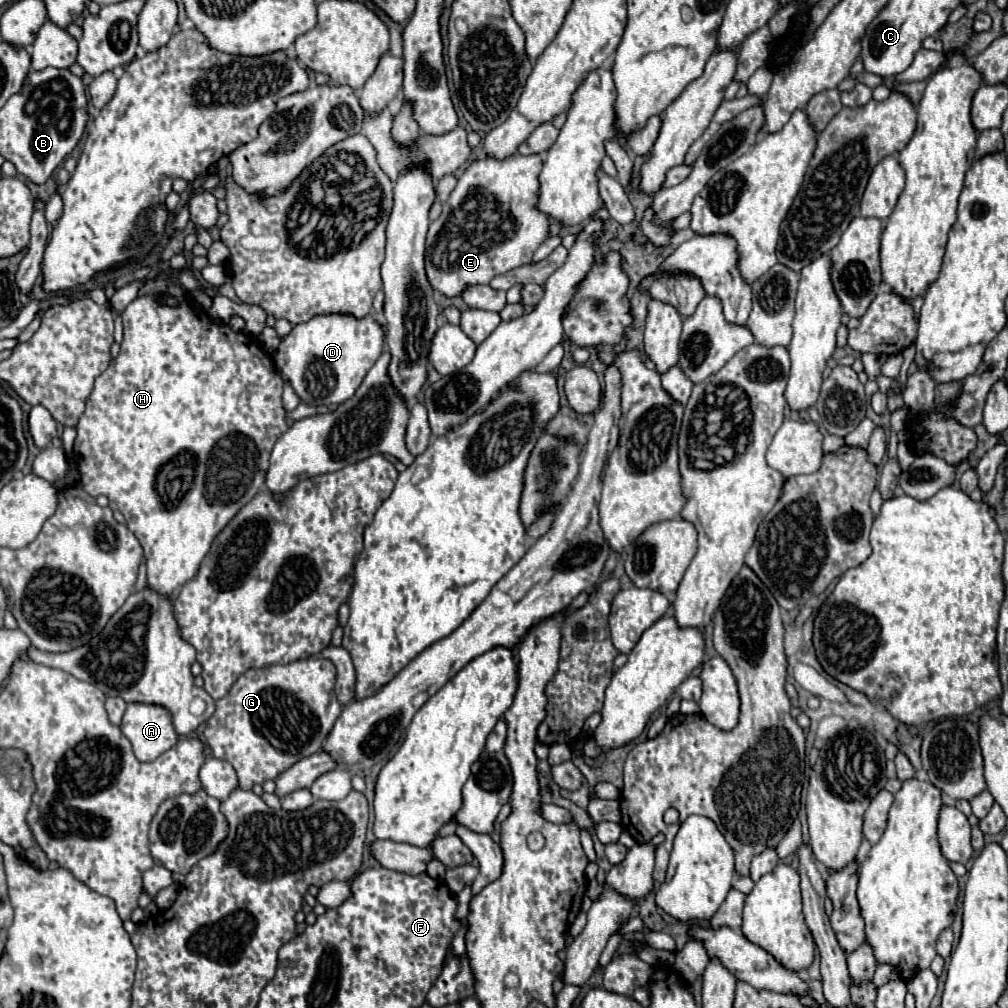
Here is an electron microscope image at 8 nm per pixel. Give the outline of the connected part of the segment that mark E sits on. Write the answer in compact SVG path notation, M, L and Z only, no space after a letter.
M514 153L506 159L484 157L468 165L468 169L460 175L456 189L446 199L442 215L430 223L426 239L426 273L434 289L442 291L446 297L456 297L468 285L490 283L494 275L502 275L532 261L534 251L546 241L550 229L550 217L538 209L540 169L542 157L538 153L528 157Z

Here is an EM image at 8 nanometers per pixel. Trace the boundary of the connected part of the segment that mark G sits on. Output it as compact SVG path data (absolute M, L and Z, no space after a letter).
M310 657L288 665L248 669L230 693L216 701L216 711L206 721L204 737L212 755L236 769L242 789L276 779L296 761L320 751L342 711L334 683L336 667L328 659Z

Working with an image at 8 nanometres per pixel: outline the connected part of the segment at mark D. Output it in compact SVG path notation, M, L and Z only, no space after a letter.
M348 313L316 315L280 339L274 353L278 373L288 379L300 401L308 405L340 405L360 387L368 369L376 363L384 347L384 327L370 315L356 319Z

